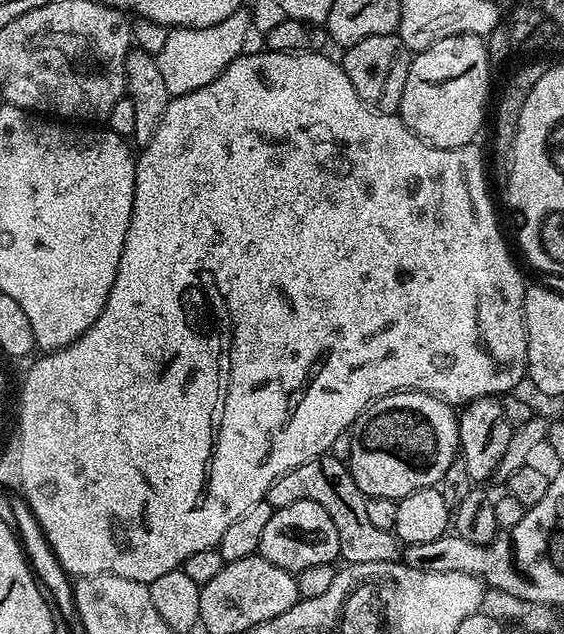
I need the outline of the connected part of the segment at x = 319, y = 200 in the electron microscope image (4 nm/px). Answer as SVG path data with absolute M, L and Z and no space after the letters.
M264 49L264 50L263 50L263 51L262 51L262 53L263 53L263 54L250 54L250 52L244 52L244 53L242 53L242 54L240 54L240 55L239 55L239 57L237 57L237 58L235 58L235 59L234 59L234 60L233 60L233 64L229 64L229 68L225 68L225 72L221 72L221 76L217 76L217 80L213 80L213 81L212 81L212 82L210 82L210 84L209 84L209 85L208 85L208 86L206 86L206 87L205 87L205 88L197 88L197 89L196 89L196 90L194 90L194 91L193 91L193 92L189 92L189 93L188 93L188 94L177 94L177 95L174 95L174 97L172 97L172 99L171 99L171 102L170 102L170 103L169 103L169 104L168 104L168 106L167 106L167 107L166 107L166 108L165 108L165 116L161 116L161 124L157 124L157 132L153 132L153 136L152 136L152 137L151 137L151 138L150 138L150 140L148 140L148 141L147 141L147 143L145 143L145 145L144 145L144 146L143 146L143 147L142 147L142 149L140 149L140 150L143 150L143 151L141 151L141 152L140 152L140 154L139 154L139 151L138 151L138 154L137 154L137 157L136 157L136 158L135 158L135 159L134 159L134 164L135 164L135 191L134 191L134 192L133 192L133 208L132 208L132 209L131 209L131 223L130 223L130 224L129 224L129 232L128 232L128 233L127 233L127 235L126 235L126 236L125 236L125 248L124 248L124 249L123 249L123 251L122 251L122 252L121 252L121 264L117 264L117 276L116 276L116 277L115 277L115 279L114 279L114 280L113 280L113 288L112 288L112 289L111 289L111 291L110 291L110 292L109 292L109 296L108 296L108 297L107 297L107 303L106 303L106 304L105 304L105 308L104 308L104 309L103 309L103 311L102 311L102 312L101 312L101 316L97 316L97 320L96 320L96 321L95 321L95 322L94 322L94 324L92 324L92 326L91 326L91 327L90 327L90 328L89 328L89 329L87 329L87 330L86 330L86 332L84 332L84 334L82 334L82 336L80 336L80 338L79 338L79 339L78 339L78 340L76 340L76 341L75 341L75 342L74 342L74 343L73 343L73 344L69 344L69 345L68 345L68 346L66 346L66 347L65 347L65 348L61 348L61 349L60 349L60 350L56 350L56 351L54 351L54 352L47 352L47 353L44 353L44 354L43 354L43 355L42 355L42 356L39 356L39 357L43 357L43 358L39 358L39 359L37 359L37 360L36 360L36 362L35 362L35 363L33 363L33 364L32 364L32 366L31 366L31 367L29 367L29 368L28 368L28 370L27 370L27 379L25 379L25 380L24 380L24 382L23 382L23 391L21 391L21 392L20 392L20 394L19 394L19 424L17 424L17 430L18 430L18 432L19 432L19 433L20 433L20 434L21 434L21 440L20 440L20 441L19 441L19 442L18 442L18 444L17 444L17 463L18 463L18 462L19 462L19 472L18 472L18 471L17 471L17 486L20 486L20 488L21 488L21 489L23 489L23 491L21 491L21 494L22 494L22 497L23 497L23 498L24 498L24 499L25 499L25 501L26 501L26 502L27 502L27 503L28 503L28 505L30 505L30 506L31 506L31 510L32 510L32 511L33 511L33 513L35 513L35 516L36 516L36 519L37 519L37 520L38 520L38 522L39 522L39 524L40 524L40 528L41 528L41 529L43 529L43 532L44 532L44 536L46 536L46 537L47 537L47 540L48 540L48 543L49 543L49 544L50 544L50 545L51 545L51 548L52 548L52 551L53 551L53 553L55 553L55 554L56 554L56 558L57 558L57 560L59 560L59 561L60 561L60 564L61 564L61 565L62 565L62 566L63 566L63 567L64 567L64 569L65 569L65 570L66 570L66 571L67 571L67 573L68 573L68 574L69 574L69 575L71 575L71 576L82 576L82 575L85 575L85 574L116 574L116 575L117 575L117 576L125 576L125 580L137 580L137 581L138 581L138 582L145 582L145 583L148 583L148 584L150 584L150 583L151 583L151 582L152 582L152 581L153 581L153 580L157 580L157 576L165 576L165 572L173 572L173 571L174 571L174 570L177 570L177 569L180 569L180 567L182 567L182 565L183 565L183 562L184 562L184 561L185 561L185 560L189 560L189 556L193 556L193 552L205 552L205 551L206 551L206 550L214 550L214 549L216 549L216 547L218 547L218 545L219 545L219 541L220 541L220 540L221 540L221 535L223 535L223 534L224 534L224 533L225 533L225 532L226 532L226 530L228 530L228 528L229 528L229 524L233 524L233 520L237 520L237 516L242 516L242 514L243 514L243 513L244 513L244 512L246 512L246 510L248 510L248 508L249 508L249 507L251 507L251 505L252 505L252 504L257 504L257 503L258 503L258 502L262 502L262 501L264 501L264 499L266 499L266 496L267 496L267 493L268 493L268 492L269 492L269 488L270 488L270 487L271 487L271 485L272 485L272 484L274 484L274 482L275 482L275 481L277 481L277 480L278 480L278 479L279 479L279 478L280 478L280 476L282 476L282 475L283 475L283 474L288 474L288 473L289 473L289 472L290 472L290 470L292 470L292 469L293 469L293 468L297 468L297 467L298 467L298 466L300 466L300 465L301 465L301 464L305 464L305 463L306 463L306 462L308 462L308 461L309 461L309 460L313 460L313 459L314 459L314 458L321 458L321 457L324 457L324 455L326 455L326 454L327 454L327 453L328 453L328 451L330 451L330 448L331 448L331 445L332 445L332 444L333 444L333 440L337 440L337 436L341 436L341 435L342 435L342 434L346 434L346 433L348 433L348 431L350 431L350 429L351 429L351 427L352 427L352 426L354 426L354 425L355 425L355 421L356 421L356 420L357 420L357 419L359 419L359 417L360 417L360 416L361 416L361 412L362 412L362 411L363 411L363 410L364 410L364 409L365 409L365 408L366 408L366 407L367 407L367 406L369 406L369 405L371 405L371 403L372 403L372 402L376 402L376 400L377 400L377 399L378 399L378 398L384 398L384 397L385 397L385 396L389 396L389 395L390 395L390 394L394 394L394 393L395 393L395 391L396 391L396 390L420 390L420 391L421 391L421 392L425 392L425 393L426 393L426 394L431 394L431 395L433 395L433 396L434 396L434 398L440 398L440 400L442 400L442 401L443 401L443 402L449 402L449 403L452 403L452 404L466 404L466 403L468 403L468 402L472 402L472 401L473 401L473 400L477 400L477 399L478 399L478 398L493 398L493 397L496 397L496 396L507 396L507 395L510 395L510 394L511 394L511 393L512 393L512 391L514 391L514 390L511 390L511 389L513 389L513 388L514 388L514 386L515 386L515 385L517 385L517 384L518 384L518 382L519 382L519 381L521 381L521 380L522 380L522 381L524 381L524 378L525 378L525 375L526 375L526 373L527 373L527 329L526 329L526 328L525 328L525 324L524 324L524 323L523 323L523 301L524 301L524 300L525 300L525 281L524 281L524 282L523 282L523 274L522 274L522 272L521 272L521 271L519 271L519 270L518 270L518 268L517 268L517 267L515 267L515 262L514 262L514 260L513 260L513 259L511 259L511 254L510 254L510 252L509 252L509 251L507 251L507 242L506 242L506 240L505 240L505 239L503 239L503 234L502 234L502 232L501 232L501 231L499 231L499 222L498 222L498 220L497 220L497 219L495 219L495 206L494 206L494 204L493 204L493 203L491 203L491 194L490 194L490 192L489 192L489 191L487 191L487 174L486 174L486 172L485 172L485 171L483 171L483 154L482 154L482 152L481 152L481 151L479 151L479 150L478 150L478 148L477 148L477 147L478 147L478 145L475 145L475 144L472 144L472 145L470 145L470 146L462 146L462 147L461 147L461 148L453 148L453 149L452 149L452 150L442 150L442 149L441 149L441 148L437 148L437 147L436 147L436 146L431 146L431 145L429 145L429 143L427 143L427 142L424 142L424 141L423 141L423 139L422 139L422 138L419 138L419 137L417 137L417 135L416 135L416 134L414 134L414 133L413 133L413 131L412 131L412 130L411 130L411 129L409 129L409 127L407 127L407 125L405 125L405 124L404 124L404 122L403 122L403 121L402 121L402 120L401 120L401 119L399 119L399 118L398 118L398 116L396 116L396 115L395 115L395 114L377 114L377 113L375 113L375 111L374 111L374 110L370 110L370 109L369 109L369 108L368 108L368 107L367 107L367 105L365 105L365 104L364 104L364 103L363 103L363 101L362 101L362 100L361 100L361 99L360 99L360 98L359 98L359 97L358 97L358 96L357 96L357 92L353 92L353 84L349 84L349 76L345 76L345 72L344 72L344 71L343 71L343 68L342 68L342 65L340 65L340 63L339 63L339 62L338 62L338 61L336 61L336 59L335 59L335 62L334 62L334 60L333 60L333 59L331 59L331 58L326 58L326 56L325 56L325 55L326 55L326 53L323 53L323 52L308 52L308 53L305 53L305 54L282 54L282 53L281 53L281 52L277 52L277 51L276 51L276 50L268 50L268 49Z

